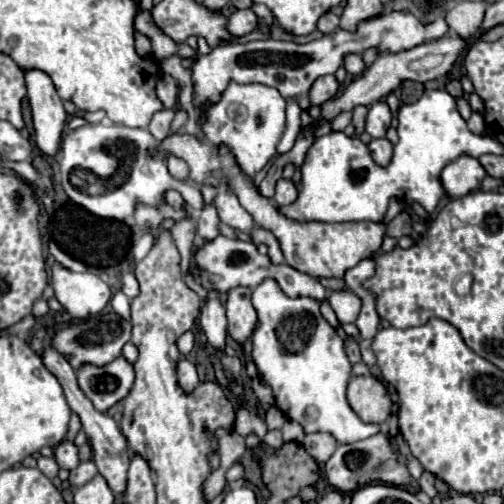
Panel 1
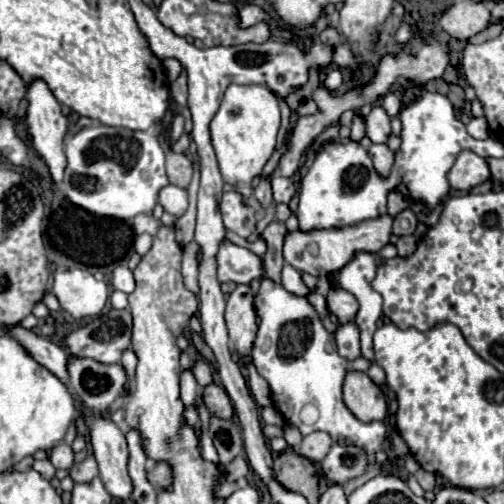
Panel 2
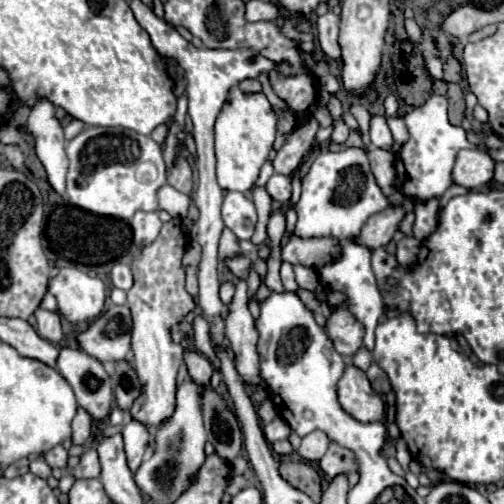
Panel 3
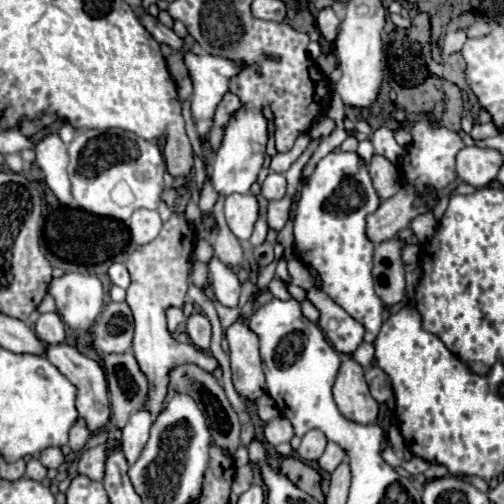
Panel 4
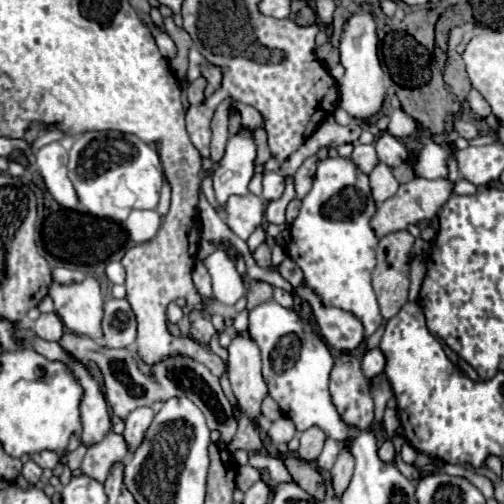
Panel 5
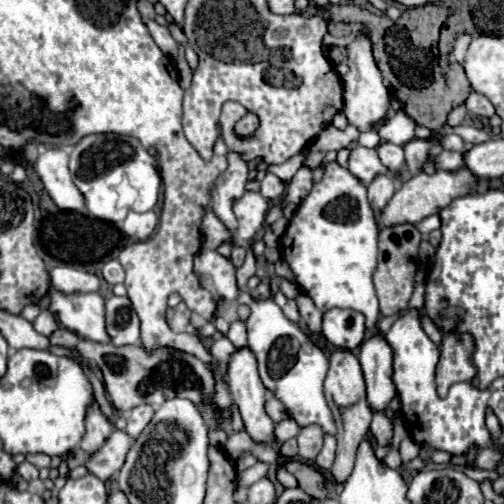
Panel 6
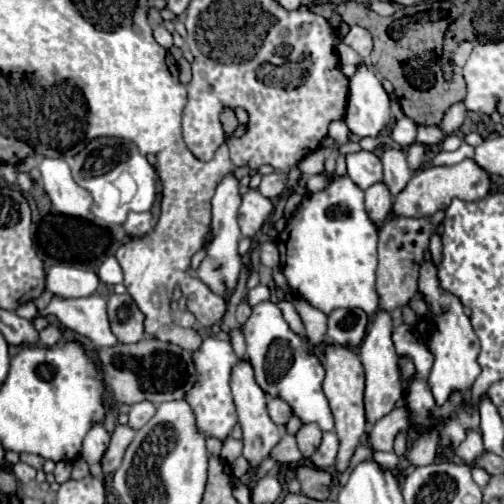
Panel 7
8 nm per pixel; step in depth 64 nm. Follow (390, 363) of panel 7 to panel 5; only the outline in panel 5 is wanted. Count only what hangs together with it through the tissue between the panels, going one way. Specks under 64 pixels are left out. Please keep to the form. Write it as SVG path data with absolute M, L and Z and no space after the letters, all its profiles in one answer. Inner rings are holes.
M378 348L366 352L362 356L362 370L364 370L366 378L374 378L376 374L380 374L384 370L384 354Z

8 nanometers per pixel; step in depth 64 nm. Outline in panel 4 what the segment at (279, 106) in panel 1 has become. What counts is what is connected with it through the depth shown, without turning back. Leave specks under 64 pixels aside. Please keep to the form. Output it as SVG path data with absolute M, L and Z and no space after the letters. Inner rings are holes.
M242 102L242 106L230 116L228 124L224 126L222 144L214 154L214 172L212 182L220 196L228 196L232 192L248 194L250 186L256 182L258 172L266 158L266 144L268 144L268 120L264 118L262 106L254 106Z

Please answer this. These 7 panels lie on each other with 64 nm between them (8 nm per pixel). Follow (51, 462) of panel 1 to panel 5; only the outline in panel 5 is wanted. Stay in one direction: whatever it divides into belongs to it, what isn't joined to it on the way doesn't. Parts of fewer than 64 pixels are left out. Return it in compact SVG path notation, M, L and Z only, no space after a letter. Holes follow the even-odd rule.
M28 460L28 462L24 464L22 476L24 476L30 484L36 484L36 482L40 482L40 478L42 478L42 468L40 468L34 460Z

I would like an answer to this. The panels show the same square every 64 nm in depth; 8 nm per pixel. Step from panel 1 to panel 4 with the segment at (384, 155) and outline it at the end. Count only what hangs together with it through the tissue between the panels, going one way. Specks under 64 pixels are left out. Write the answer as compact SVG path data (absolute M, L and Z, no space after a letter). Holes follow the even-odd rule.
M374 154L370 164L368 164L368 172L370 172L374 188L376 188L376 192L378 192L378 196L382 200L392 198L400 190L400 186L402 186L396 164L390 162L386 156Z

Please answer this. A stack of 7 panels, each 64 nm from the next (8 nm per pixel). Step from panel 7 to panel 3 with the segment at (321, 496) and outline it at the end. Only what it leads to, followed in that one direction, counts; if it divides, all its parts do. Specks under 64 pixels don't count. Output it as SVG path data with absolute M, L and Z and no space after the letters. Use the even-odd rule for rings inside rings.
M284 460L280 462L280 476L294 488L308 494L314 502L320 500L320 474L304 460Z

